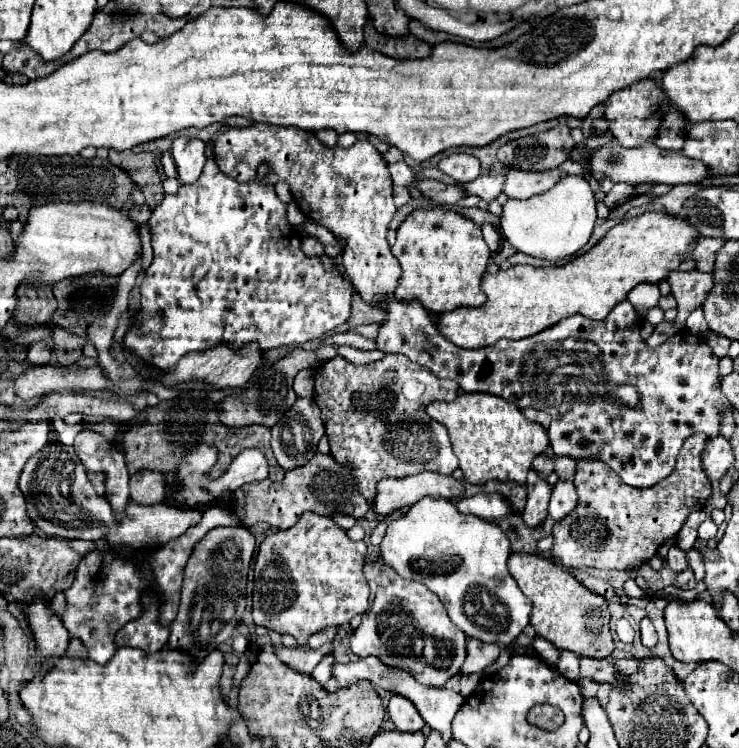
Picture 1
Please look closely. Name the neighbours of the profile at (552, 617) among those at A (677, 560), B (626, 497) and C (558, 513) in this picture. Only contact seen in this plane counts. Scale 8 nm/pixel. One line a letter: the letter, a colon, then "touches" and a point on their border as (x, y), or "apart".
A: apart
B: touches (560, 564)
C: apart

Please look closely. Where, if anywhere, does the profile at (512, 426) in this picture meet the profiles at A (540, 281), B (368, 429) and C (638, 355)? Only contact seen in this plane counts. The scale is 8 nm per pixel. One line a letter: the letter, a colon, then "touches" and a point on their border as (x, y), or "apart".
A: apart
B: touches (444, 425)
C: touches (497, 395)

